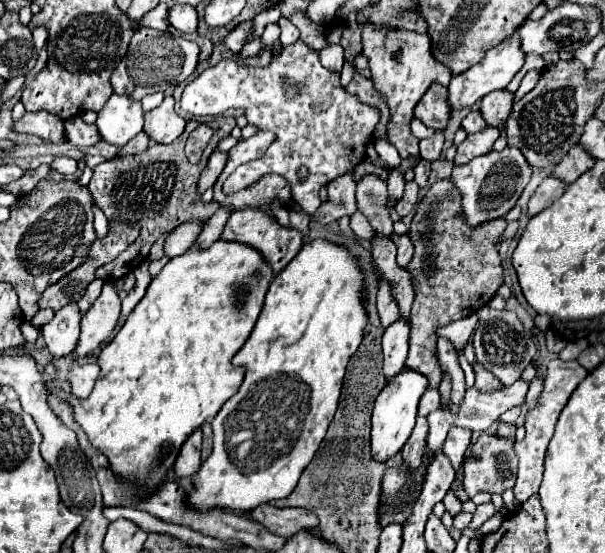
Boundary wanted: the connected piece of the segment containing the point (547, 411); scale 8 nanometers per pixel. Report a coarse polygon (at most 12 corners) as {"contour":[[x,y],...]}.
{"contour":[[577,361],[549,363],[527,415],[515,499],[539,491],[545,451],[571,393],[589,375]]}

